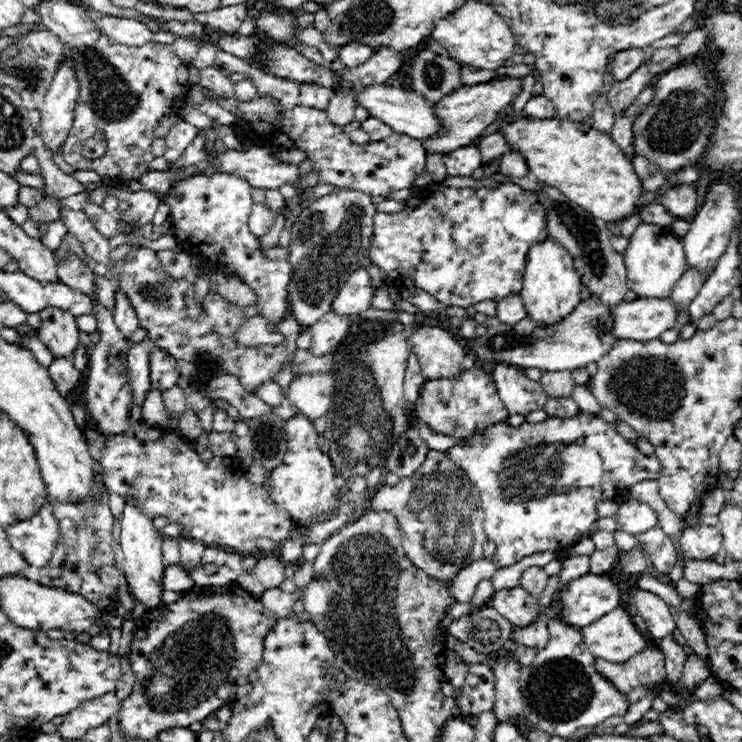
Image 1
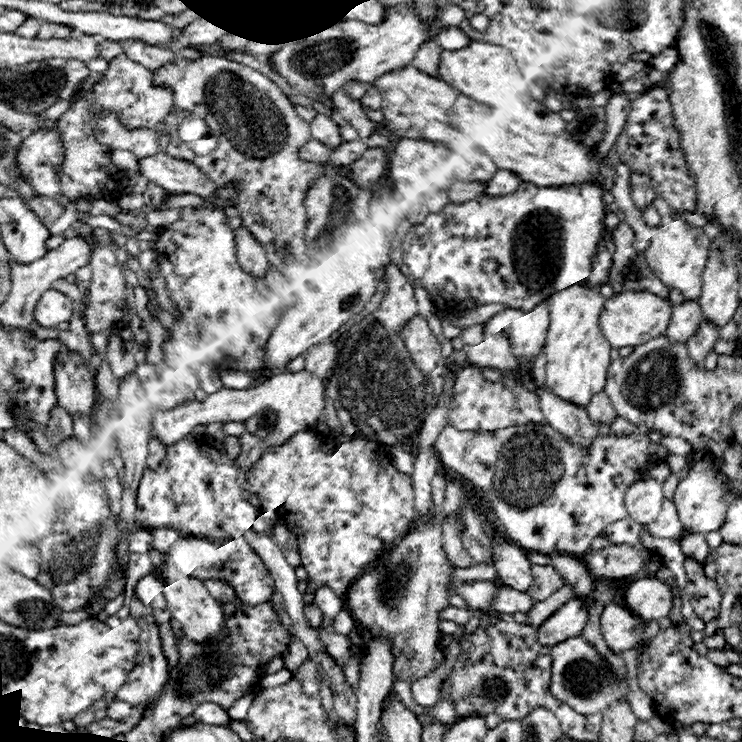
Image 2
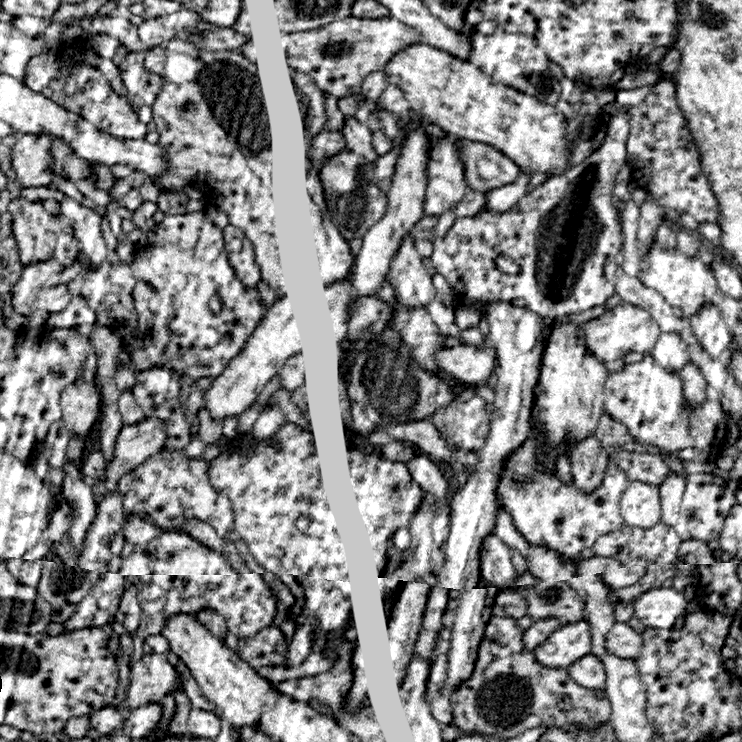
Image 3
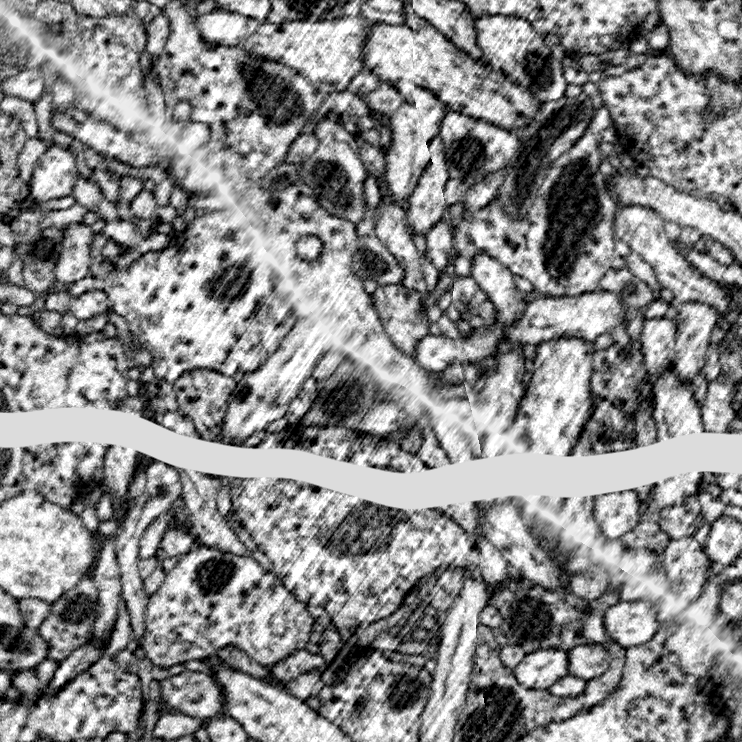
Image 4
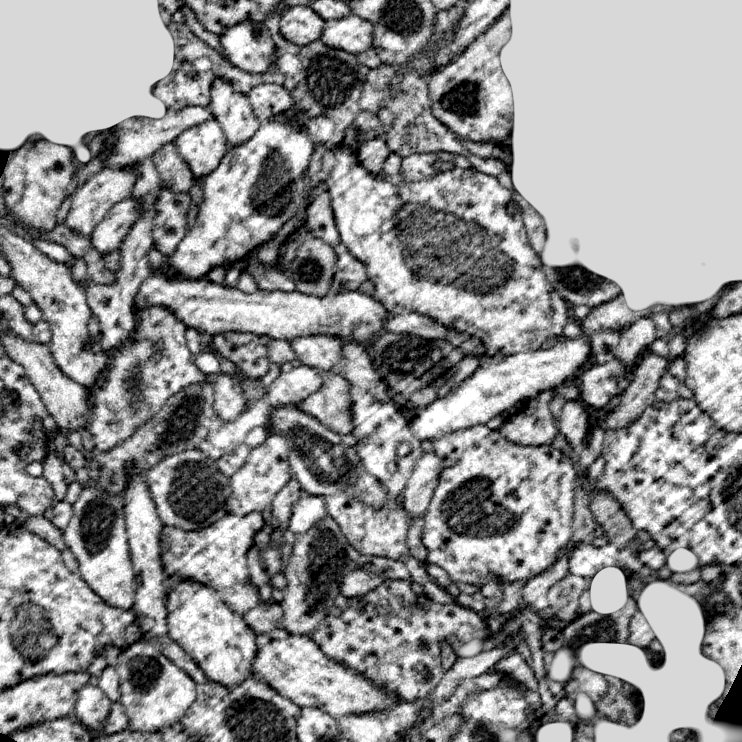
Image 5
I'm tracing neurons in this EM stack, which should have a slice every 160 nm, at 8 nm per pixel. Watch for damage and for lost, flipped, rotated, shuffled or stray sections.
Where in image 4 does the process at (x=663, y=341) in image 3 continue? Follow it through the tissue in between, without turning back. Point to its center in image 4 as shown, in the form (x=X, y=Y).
(x=657, y=340)

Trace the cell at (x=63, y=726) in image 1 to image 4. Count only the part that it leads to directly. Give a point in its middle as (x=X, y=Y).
(x=197, y=695)

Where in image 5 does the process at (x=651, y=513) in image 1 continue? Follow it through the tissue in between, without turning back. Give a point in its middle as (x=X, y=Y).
(x=203, y=145)

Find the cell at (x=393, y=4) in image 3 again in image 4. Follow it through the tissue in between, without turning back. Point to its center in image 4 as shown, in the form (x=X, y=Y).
(x=452, y=17)

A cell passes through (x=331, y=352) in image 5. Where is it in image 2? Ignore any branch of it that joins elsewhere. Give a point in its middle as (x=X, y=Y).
(x=489, y=351)

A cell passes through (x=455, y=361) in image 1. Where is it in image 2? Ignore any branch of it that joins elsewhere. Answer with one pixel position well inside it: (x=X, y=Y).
(x=424, y=347)

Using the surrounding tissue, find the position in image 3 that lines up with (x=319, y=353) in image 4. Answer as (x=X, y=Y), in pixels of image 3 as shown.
(x=283, y=359)

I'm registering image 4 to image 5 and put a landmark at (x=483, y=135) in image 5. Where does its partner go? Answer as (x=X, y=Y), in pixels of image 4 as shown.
(x=375, y=654)

